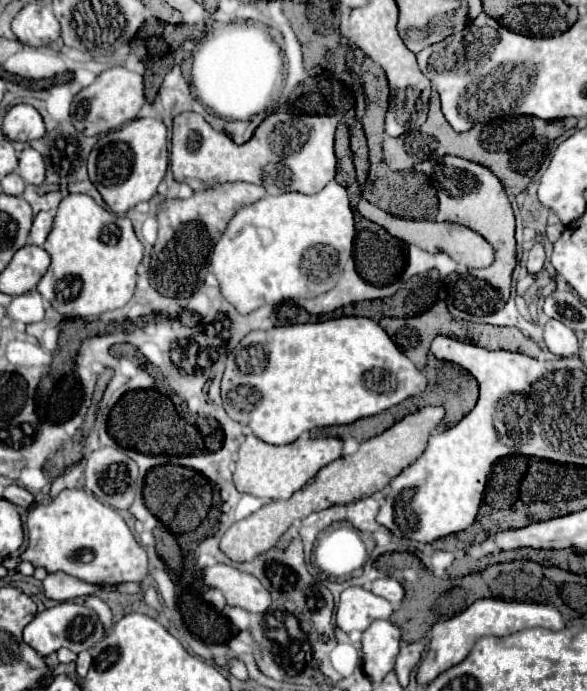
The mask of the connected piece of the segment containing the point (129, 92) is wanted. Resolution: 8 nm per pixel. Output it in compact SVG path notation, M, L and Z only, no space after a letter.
M124 66L110 68L102 72L96 82L74 96L72 102L72 124L82 130L82 134L96 136L100 132L108 132L118 128L124 122L130 122L138 116L140 108L144 106L144 78L138 72L132 72Z

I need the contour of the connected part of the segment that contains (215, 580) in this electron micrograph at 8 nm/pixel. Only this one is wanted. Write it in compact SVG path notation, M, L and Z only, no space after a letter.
M226 564L204 568L204 582L222 590L230 606L238 606L248 612L264 612L272 604L272 596L256 576Z

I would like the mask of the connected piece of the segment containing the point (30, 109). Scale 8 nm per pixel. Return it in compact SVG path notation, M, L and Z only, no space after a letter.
M30 104L12 106L4 116L2 130L10 140L18 140L18 142L30 142L42 138L46 132L40 112Z

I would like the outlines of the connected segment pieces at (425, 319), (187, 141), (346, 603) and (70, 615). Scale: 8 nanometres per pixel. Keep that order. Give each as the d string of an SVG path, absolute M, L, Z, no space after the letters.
M436 302L428 312L420 314L420 316L412 316L412 318L382 318L380 326L388 332L388 336L392 338L392 342L420 368L424 370L426 364L426 356L430 352L430 342L434 336L438 334L446 334L446 336L454 336L460 340L468 338L468 322L466 320L456 320L452 318L452 314L448 312L444 302Z
M182 112L174 118L170 168L174 180L186 182L192 190L212 188L222 182L252 182L264 186L268 194L316 194L336 174L336 126L336 116L274 112L256 128L246 144L236 144L226 132L214 130L200 114Z
M350 586L340 596L336 624L344 632L352 632L352 630L364 632L372 620L388 618L392 616L392 612L394 606L388 600L372 594L362 586Z
M62 602L54 608L46 608L44 612L38 612L36 618L24 628L24 642L32 646L40 656L48 656L62 646L70 648L72 652L90 650L102 638L104 638L104 624L100 622L100 616L92 608L74 602Z

